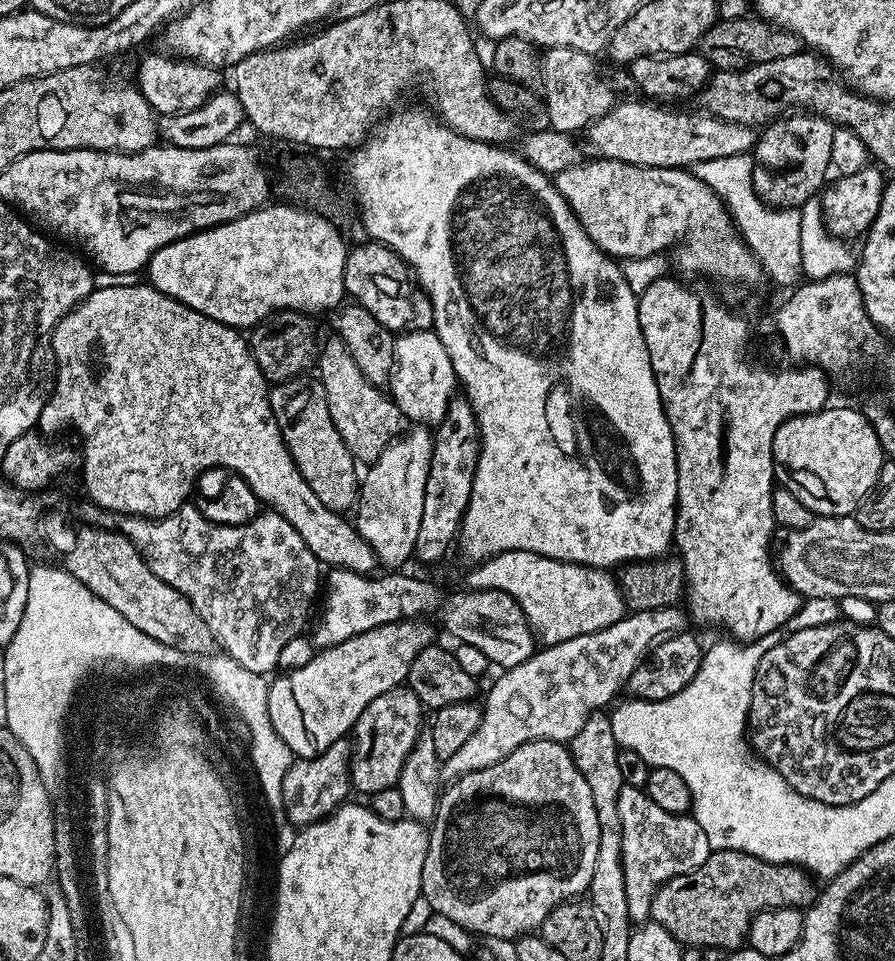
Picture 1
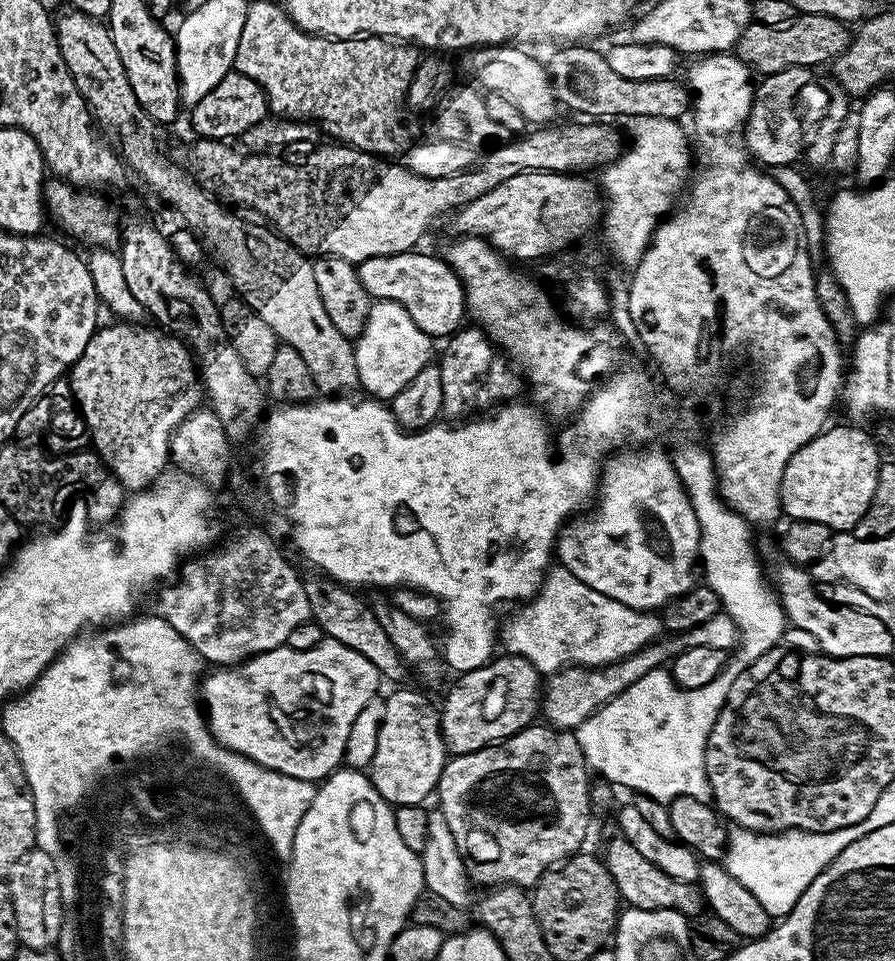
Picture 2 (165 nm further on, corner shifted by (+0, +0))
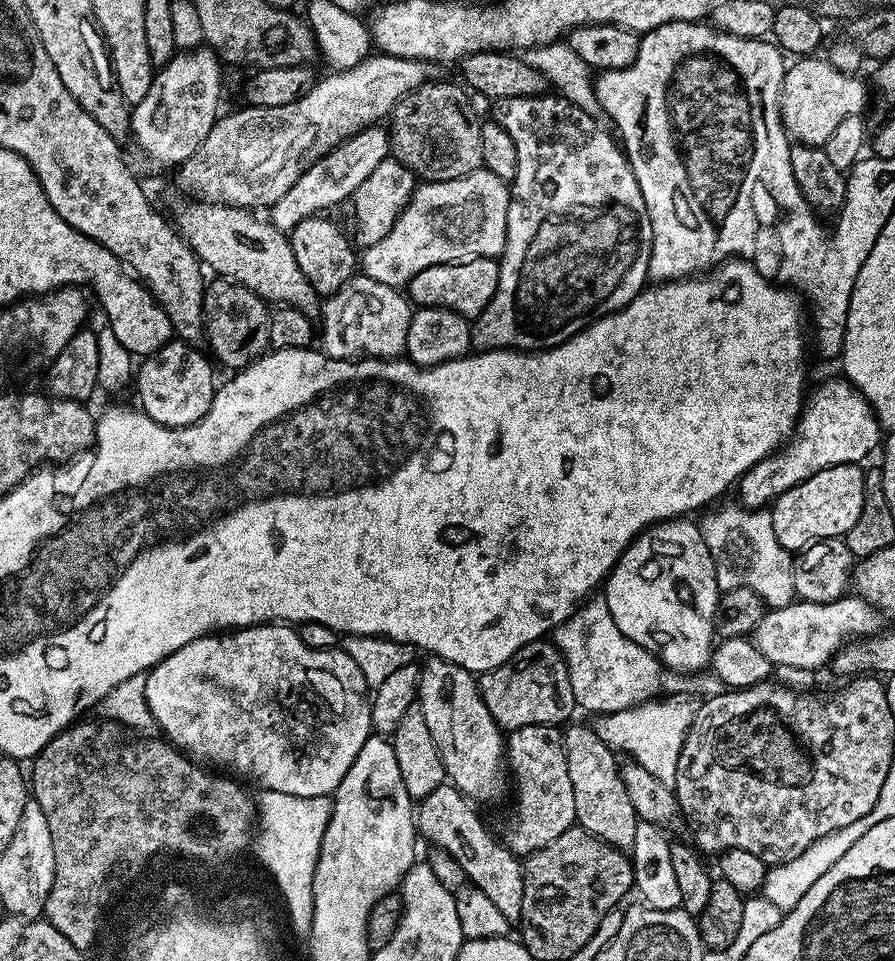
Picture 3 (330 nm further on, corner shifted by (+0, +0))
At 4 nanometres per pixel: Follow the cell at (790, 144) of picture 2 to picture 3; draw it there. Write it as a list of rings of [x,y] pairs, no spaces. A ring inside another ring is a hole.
[[[819,55],[797,59],[787,65],[784,85],[780,91],[780,117],[784,131],[795,143],[823,148],[843,120],[851,116],[864,116],[868,104],[868,88],[859,75],[843,72]]]

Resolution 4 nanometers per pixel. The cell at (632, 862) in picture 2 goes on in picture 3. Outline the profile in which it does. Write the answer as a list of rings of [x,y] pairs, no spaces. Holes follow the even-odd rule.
[[[569,723],[563,729],[566,766],[570,769],[570,782],[574,782],[576,824],[610,846],[630,850],[634,846],[638,817],[622,782],[621,761],[610,745],[602,742],[595,727],[576,723]]]

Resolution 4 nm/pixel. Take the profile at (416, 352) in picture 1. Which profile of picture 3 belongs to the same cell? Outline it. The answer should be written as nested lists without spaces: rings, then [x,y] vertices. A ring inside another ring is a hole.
[[[357,274],[340,291],[323,301],[322,351],[325,356],[333,356],[335,360],[399,357],[406,349],[413,311],[413,305],[403,291]]]

